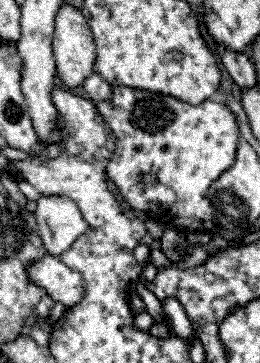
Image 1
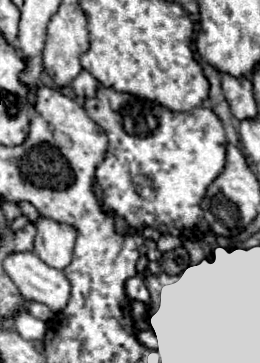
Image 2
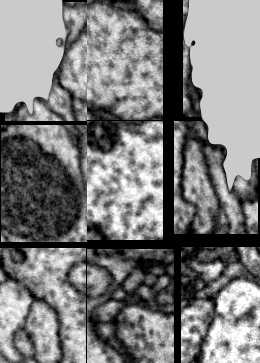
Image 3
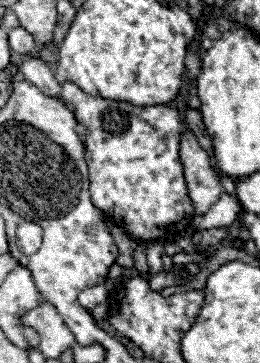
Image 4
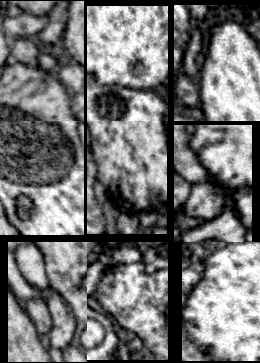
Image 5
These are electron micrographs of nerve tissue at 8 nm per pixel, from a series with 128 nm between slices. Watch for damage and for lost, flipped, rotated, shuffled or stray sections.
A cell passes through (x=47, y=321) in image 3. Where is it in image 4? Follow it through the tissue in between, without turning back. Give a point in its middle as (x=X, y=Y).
(x=56, y=337)

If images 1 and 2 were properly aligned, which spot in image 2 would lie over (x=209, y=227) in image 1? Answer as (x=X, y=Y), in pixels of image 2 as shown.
(x=204, y=233)

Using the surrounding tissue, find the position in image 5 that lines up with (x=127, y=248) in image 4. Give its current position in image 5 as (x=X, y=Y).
(x=123, y=226)

